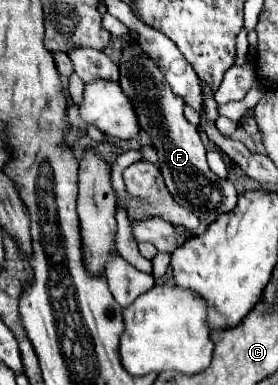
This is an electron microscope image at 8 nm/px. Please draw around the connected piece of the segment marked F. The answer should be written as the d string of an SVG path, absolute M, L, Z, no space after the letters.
M135 39L123 43L119 71L121 71L119 85L123 93L129 97L141 129L149 133L149 139L157 149L159 169L165 177L167 189L173 195L173 199L179 201L179 205L193 211L199 219L205 219L209 223L213 223L219 215L229 213L237 205L237 191L233 183L219 179L209 169L199 129L191 125L183 115L185 103L169 89L169 83L165 81L159 65L151 57L147 57L147 53L143 53L143 49Z

